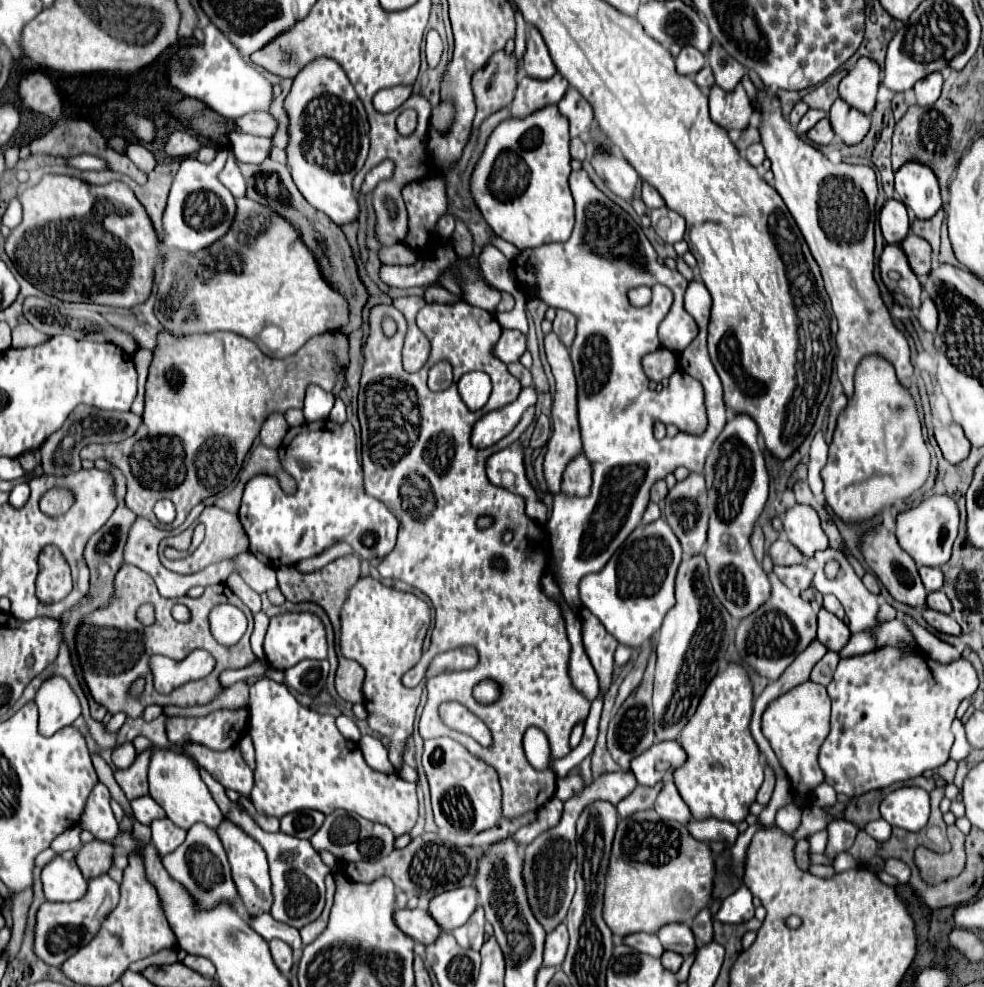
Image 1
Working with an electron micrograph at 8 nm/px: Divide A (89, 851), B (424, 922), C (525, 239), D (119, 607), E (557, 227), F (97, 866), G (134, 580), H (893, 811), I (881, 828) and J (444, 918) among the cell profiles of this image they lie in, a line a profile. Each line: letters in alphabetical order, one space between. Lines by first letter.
A F
B
C E
D G
H
I
J

